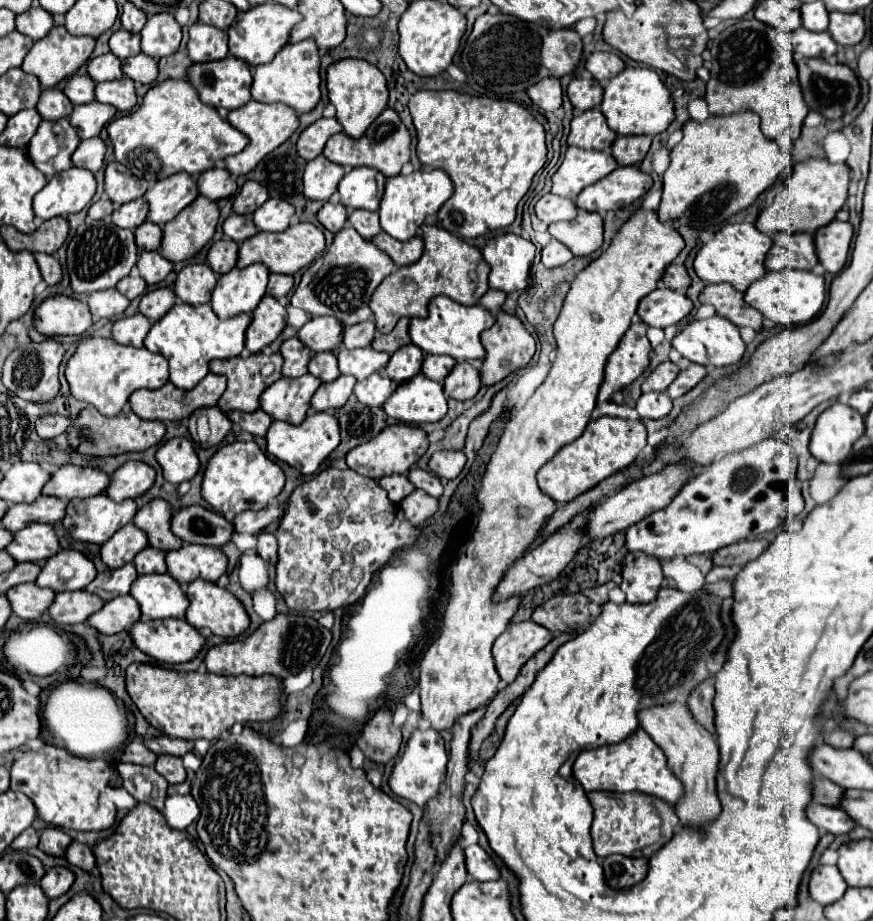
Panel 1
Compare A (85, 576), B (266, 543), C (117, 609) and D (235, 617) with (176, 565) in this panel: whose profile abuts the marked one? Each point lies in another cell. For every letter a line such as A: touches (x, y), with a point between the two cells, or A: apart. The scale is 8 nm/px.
A: apart
B: apart
C: apart
D: touches (203, 580)

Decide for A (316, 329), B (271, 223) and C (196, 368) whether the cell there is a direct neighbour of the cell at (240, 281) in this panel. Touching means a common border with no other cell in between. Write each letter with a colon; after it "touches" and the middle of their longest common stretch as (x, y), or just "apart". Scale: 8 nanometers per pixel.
A: apart
B: apart
C: touches (226, 318)

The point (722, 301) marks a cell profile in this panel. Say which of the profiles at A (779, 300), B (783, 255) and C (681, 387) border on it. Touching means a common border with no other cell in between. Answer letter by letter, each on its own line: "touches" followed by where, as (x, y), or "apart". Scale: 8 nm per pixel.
A: touches (752, 307)
B: apart
C: apart

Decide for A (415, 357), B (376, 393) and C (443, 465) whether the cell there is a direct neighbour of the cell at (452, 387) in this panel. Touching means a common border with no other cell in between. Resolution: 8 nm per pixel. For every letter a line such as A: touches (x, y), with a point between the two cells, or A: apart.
A: apart
B: apart
C: apart

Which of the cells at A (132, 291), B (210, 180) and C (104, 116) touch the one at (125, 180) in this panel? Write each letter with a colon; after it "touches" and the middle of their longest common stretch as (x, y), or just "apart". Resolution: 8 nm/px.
A: apart
B: apart
C: apart

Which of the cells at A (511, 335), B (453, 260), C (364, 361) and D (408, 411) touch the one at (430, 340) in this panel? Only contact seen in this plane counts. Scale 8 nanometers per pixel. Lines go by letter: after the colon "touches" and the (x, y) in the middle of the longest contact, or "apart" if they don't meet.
A: touches (482, 332)
B: touches (449, 298)
C: apart
D: apart

